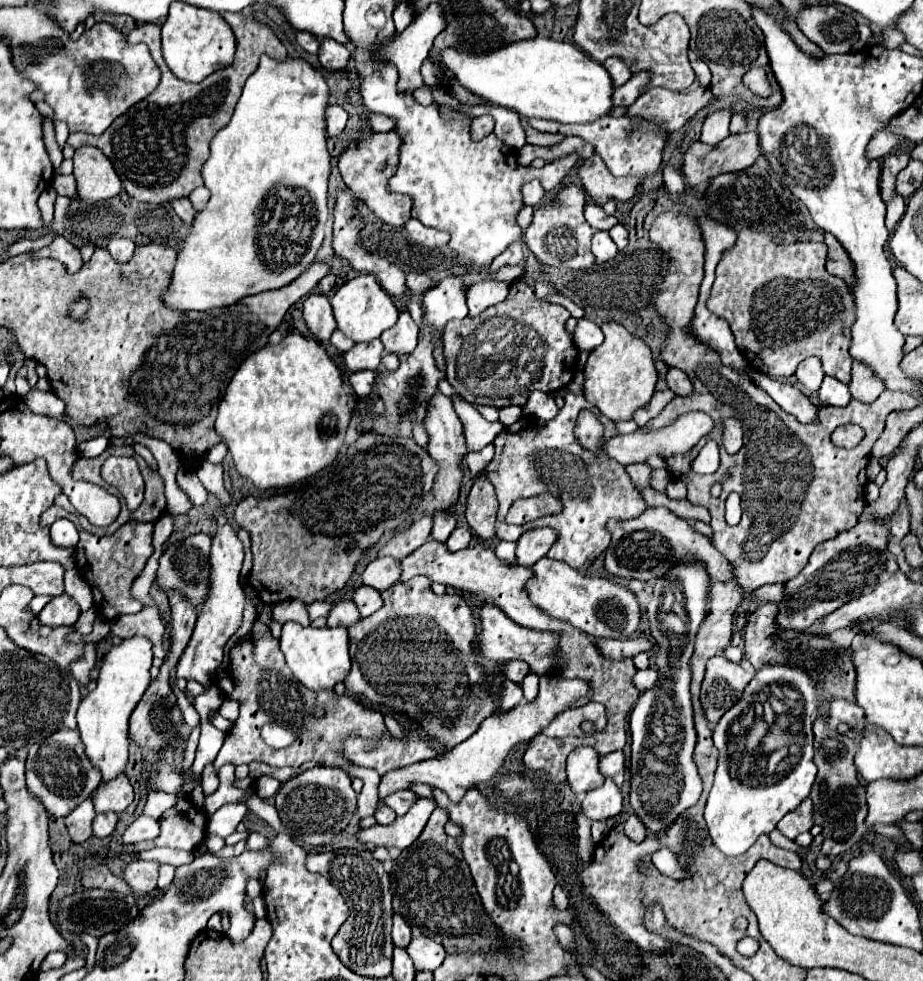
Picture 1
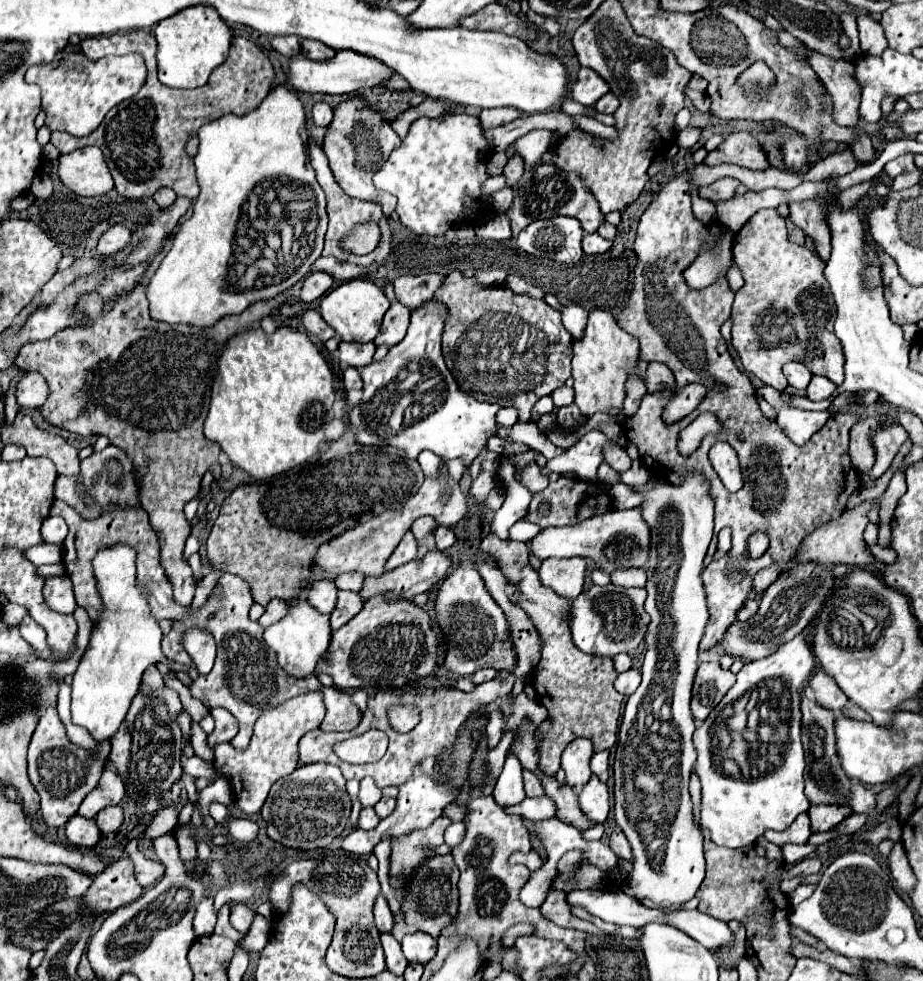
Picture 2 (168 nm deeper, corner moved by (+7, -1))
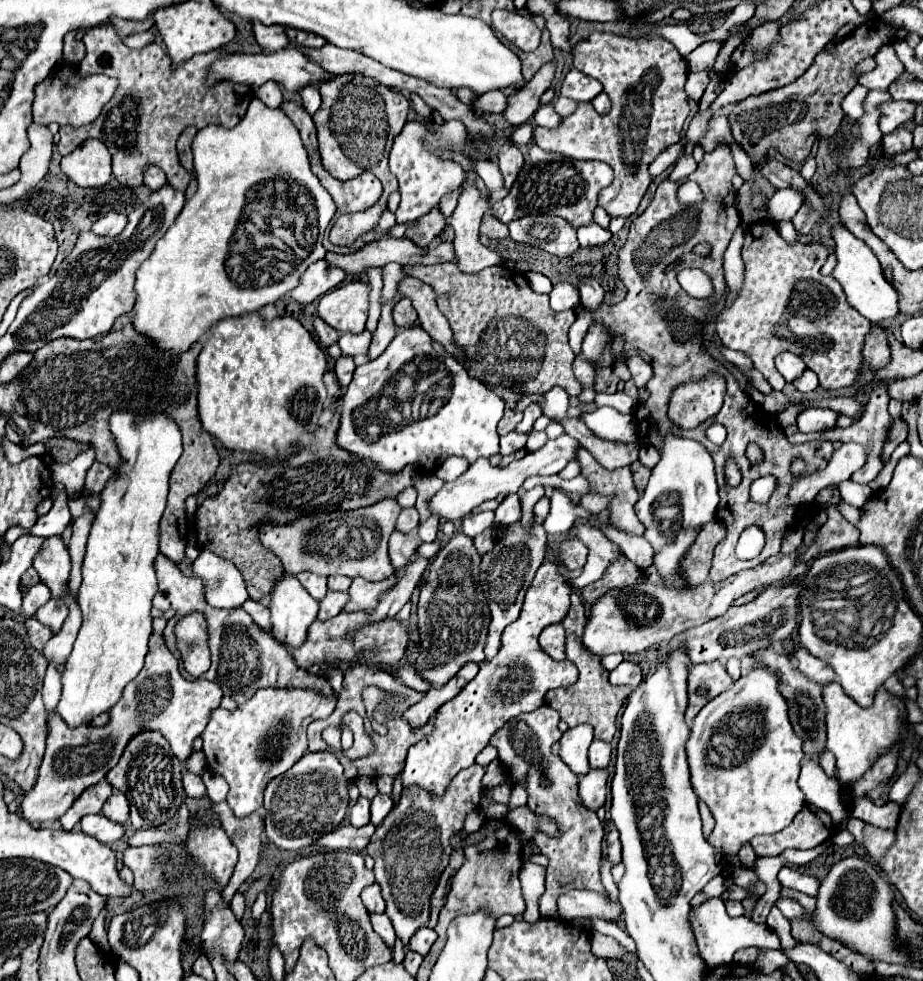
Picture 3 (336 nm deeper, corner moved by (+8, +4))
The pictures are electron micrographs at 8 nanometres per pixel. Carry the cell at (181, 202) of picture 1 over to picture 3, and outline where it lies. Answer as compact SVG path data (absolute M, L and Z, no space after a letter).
M148 166L144 172L144 184L150 190L158 190L162 184L166 184L166 176L158 166Z

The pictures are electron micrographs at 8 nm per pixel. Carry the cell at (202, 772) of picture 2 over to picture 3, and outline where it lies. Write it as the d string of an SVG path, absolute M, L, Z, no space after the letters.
M70 588L64 590L60 600L68 606L68 616L64 620L62 632L58 632L43 650L48 660L42 687L42 697L47 712L48 740L46 742L48 744L40 766L38 782L30 792L24 794L24 800L20 802L20 814L28 822L58 820L86 788L104 780L106 772L110 772L118 764L128 742L140 732L146 732L146 730L162 732L162 736L172 746L174 756L184 762L192 752L192 744L196 736L202 734L202 730L210 720L212 710L216 710L222 700L222 690L218 684L208 680L192 680L192 682L184 680L182 674L178 674L178 658L166 646L164 636L158 636L152 632L146 664L140 670L140 674L124 688L124 694L116 702L116 706L110 708L112 712L110 722L100 728L80 726L74 730L74 734L70 734L70 728L54 712L62 693L61 673L56 667L64 664L66 654L70 652L70 646L74 644L74 638L80 630L82 616L80 616L78 604L72 598Z

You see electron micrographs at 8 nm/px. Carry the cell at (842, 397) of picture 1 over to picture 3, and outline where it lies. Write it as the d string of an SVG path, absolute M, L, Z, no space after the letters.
M804 370L804 374L798 380L794 380L792 384L796 386L798 392L806 394L806 392L812 392L812 390L818 388L818 378L816 378L816 374L812 370Z

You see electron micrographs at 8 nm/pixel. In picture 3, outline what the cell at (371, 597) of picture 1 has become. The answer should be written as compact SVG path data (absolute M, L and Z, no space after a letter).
M328 592L324 596L324 600L320 600L318 620L328 620L328 618L338 616L346 602L348 602L348 594L346 592Z

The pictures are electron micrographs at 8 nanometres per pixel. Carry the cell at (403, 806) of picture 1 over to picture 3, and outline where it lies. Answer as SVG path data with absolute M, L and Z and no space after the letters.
M376 794L372 798L372 806L370 806L370 822L374 826L378 826L386 818L386 814L392 810L392 806L394 806L394 802L388 794Z

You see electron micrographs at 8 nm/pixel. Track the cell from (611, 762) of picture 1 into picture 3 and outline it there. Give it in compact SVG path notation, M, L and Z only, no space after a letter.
M594 740L588 750L588 762L590 768L606 768L610 762L610 744L602 740Z

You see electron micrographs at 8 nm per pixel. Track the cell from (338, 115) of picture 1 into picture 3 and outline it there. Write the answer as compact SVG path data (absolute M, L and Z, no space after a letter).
M304 86L298 94L302 96L302 104L304 104L304 108L310 114L314 114L320 108L320 92L318 92L318 86Z

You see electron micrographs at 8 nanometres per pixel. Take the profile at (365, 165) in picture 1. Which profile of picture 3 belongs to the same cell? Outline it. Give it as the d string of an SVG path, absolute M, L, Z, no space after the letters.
M364 74L330 76L328 80L320 82L320 94L322 106L314 114L314 124L318 132L318 150L324 168L338 180L350 180L352 176L368 170L382 182L384 188L380 200L374 206L364 212L344 214L334 222L330 230L330 242L336 246L350 246L360 234L374 230L382 210L386 208L390 192L398 190L398 180L388 168L388 154L392 150L394 138L408 122L410 102L402 92L382 86L378 80L366 78Z

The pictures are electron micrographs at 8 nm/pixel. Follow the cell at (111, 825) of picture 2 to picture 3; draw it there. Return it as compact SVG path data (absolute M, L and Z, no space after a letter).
M114 792L102 808L102 814L114 822L126 822L128 820L128 798L124 792Z

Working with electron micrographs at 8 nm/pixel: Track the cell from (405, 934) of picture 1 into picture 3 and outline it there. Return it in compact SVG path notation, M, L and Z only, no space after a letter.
M376 882L366 886L360 896L362 896L362 902L368 908L368 912L384 912L386 904L384 904L384 898L380 894L380 886Z

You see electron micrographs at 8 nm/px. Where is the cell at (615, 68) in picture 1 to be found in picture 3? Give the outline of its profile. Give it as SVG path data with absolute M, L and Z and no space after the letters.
M572 68L560 88L560 96L572 98L576 102L592 102L594 96L598 96L602 92L602 84L594 78L588 78L586 74L578 72L576 68Z

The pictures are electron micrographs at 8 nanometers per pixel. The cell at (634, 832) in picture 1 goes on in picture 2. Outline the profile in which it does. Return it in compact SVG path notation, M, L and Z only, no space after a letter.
M615 829L611 833L611 849L615 855L619 855L621 859L631 859L631 845L627 841L627 837L623 835L621 829Z

